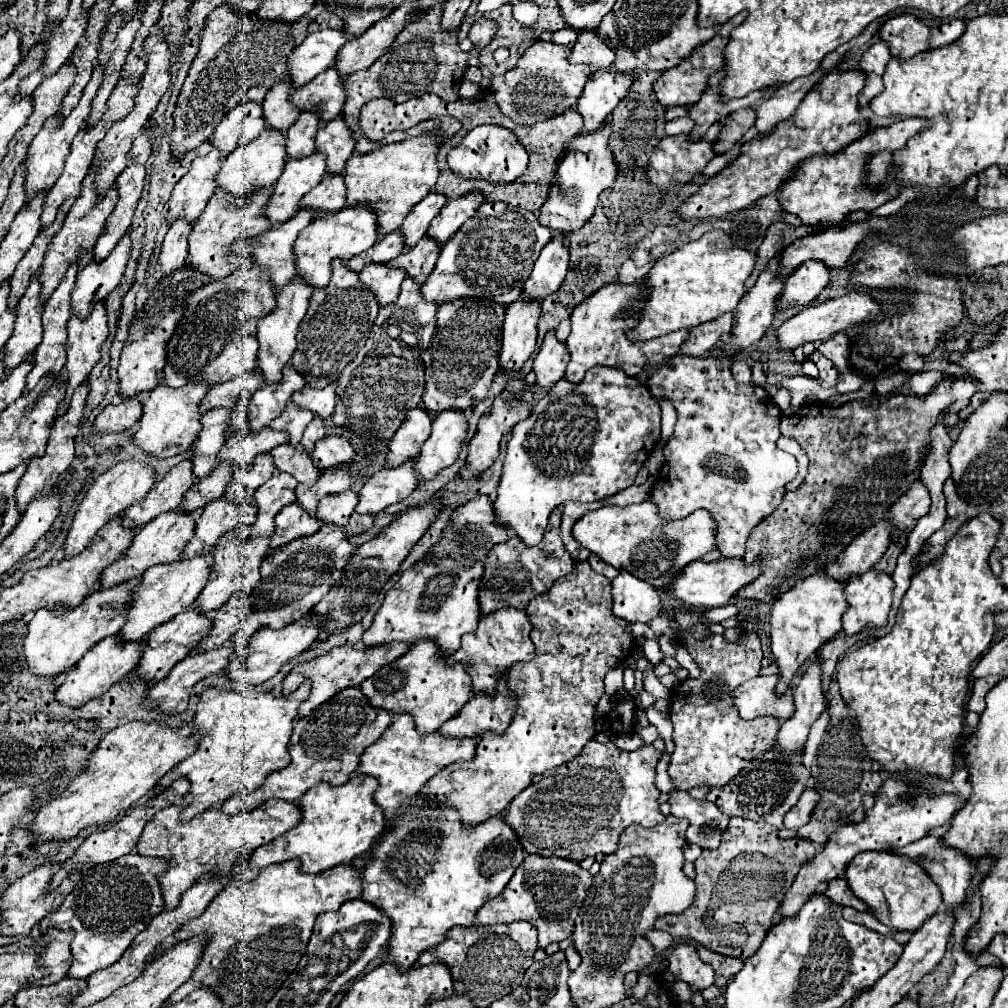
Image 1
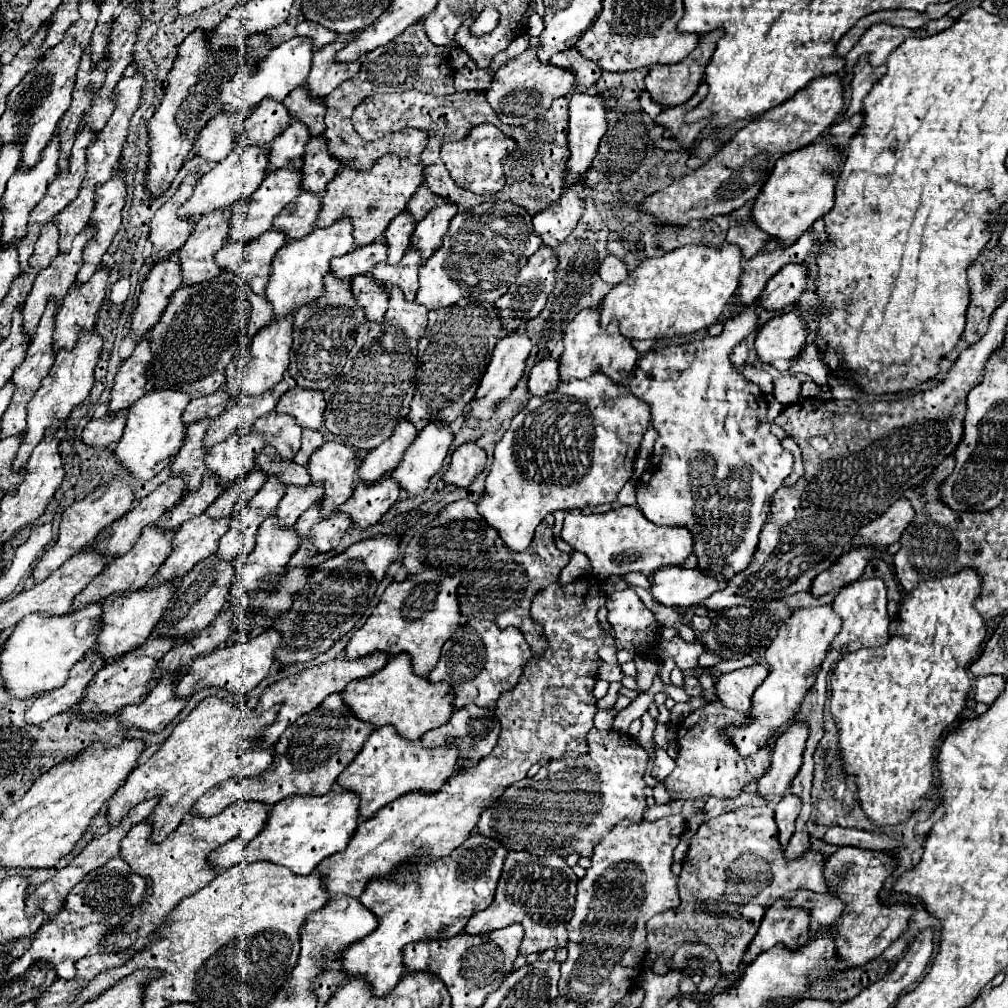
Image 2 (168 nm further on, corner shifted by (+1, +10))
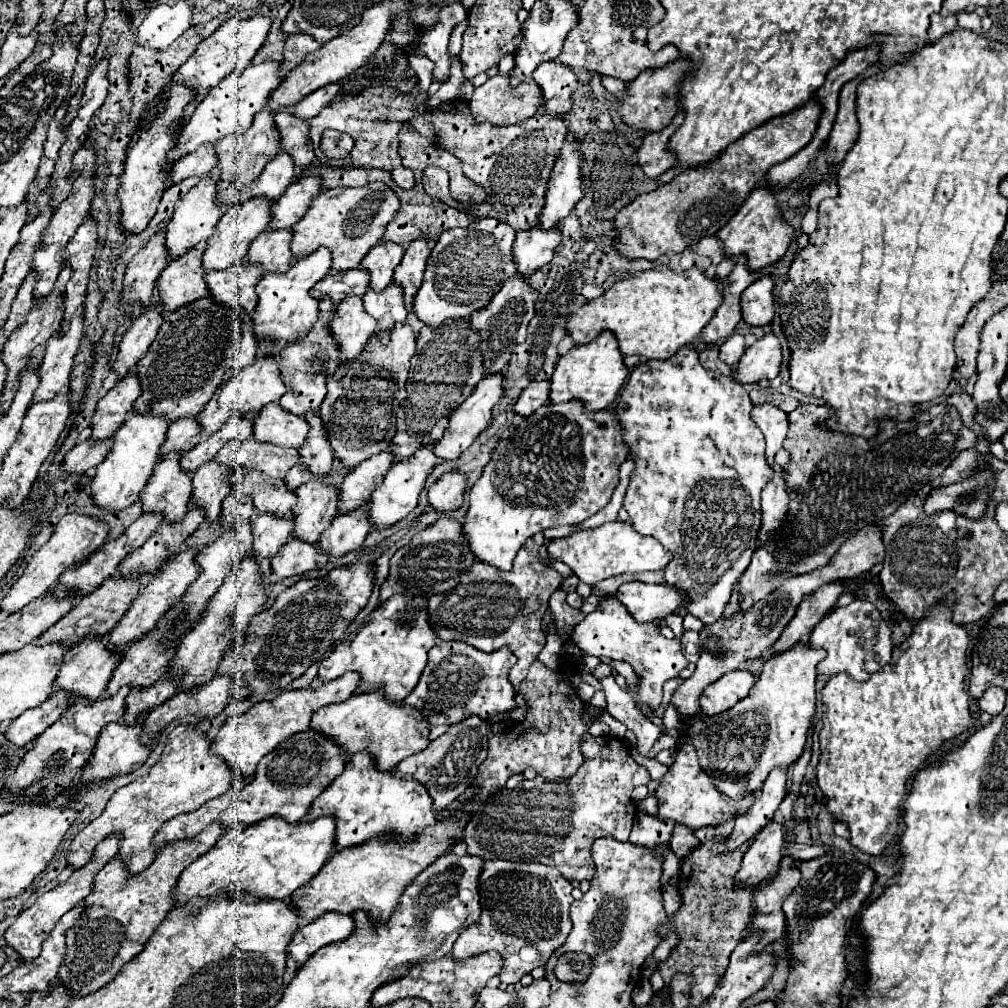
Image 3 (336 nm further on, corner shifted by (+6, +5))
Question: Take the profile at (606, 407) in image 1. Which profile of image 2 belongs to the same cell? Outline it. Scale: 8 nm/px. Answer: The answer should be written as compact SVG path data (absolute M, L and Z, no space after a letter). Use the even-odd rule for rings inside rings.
M595 371L587 379L561 381L557 391L543 397L531 397L529 403L511 419L509 429L495 447L491 473L485 479L485 493L477 505L479 515L499 531L509 549L523 551L533 541L537 525L547 513L559 509L581 509L617 499L621 487L633 475L633 463L643 433L651 425L649 405L637 399L627 385L613 383L605 373Z

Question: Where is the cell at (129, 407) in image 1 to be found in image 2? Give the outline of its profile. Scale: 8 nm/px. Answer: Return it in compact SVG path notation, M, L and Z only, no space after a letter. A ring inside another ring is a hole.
M117 411L115 415L107 415L101 419L91 419L85 429L83 429L83 441L87 445L99 445L99 447L111 447L113 443L119 441L119 437L123 435L125 429L125 421L127 421L127 413L125 411Z

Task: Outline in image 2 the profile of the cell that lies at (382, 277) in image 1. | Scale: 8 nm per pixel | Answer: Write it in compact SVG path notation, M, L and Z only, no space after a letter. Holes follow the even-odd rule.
M357 275L351 279L355 299L365 309L369 321L381 321L389 305L389 289L371 275Z

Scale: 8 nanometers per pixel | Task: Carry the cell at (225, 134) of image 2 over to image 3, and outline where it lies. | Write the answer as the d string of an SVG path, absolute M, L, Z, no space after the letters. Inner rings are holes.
M206 144L206 146L200 146L194 154L188 154L186 158L182 158L182 162L176 162L172 166L172 172L170 172L170 180L174 184L190 178L190 176L206 176L214 170L216 162L214 162L214 144Z

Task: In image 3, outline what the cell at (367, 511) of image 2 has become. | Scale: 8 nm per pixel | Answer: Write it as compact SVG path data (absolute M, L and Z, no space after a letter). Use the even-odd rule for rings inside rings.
M352 510L350 514L340 514L334 518L334 522L322 532L318 546L330 558L340 558L352 550L358 550L370 530L372 526L366 510Z

